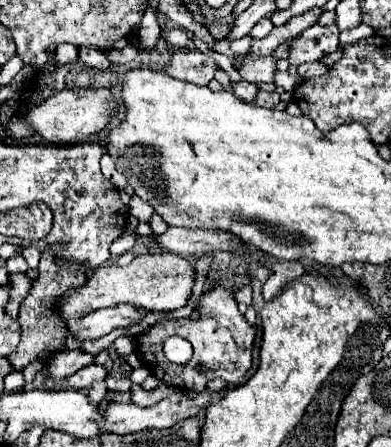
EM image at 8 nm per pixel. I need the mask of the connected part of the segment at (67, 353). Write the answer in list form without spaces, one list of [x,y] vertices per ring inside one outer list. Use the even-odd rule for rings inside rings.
[[[63,350],[61,354],[53,356],[53,362],[49,362],[47,368],[53,378],[67,378],[93,362],[95,362],[95,356],[83,350]]]

